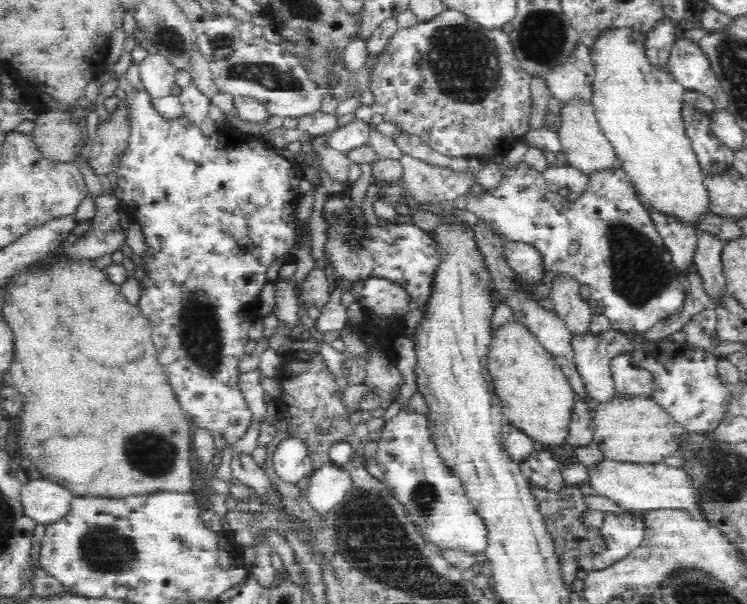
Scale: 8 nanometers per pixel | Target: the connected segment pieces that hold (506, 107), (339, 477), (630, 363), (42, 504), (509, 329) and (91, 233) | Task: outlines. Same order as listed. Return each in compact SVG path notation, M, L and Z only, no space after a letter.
M445 8L440 14L432 16L430 20L418 22L412 28L398 29L390 38L389 45L379 56L375 71L371 76L371 90L375 99L375 104L371 107L374 114L381 115L384 121L397 122L406 132L419 136L422 143L428 145L443 157L464 159L478 157L485 153L507 154L512 146L519 142L520 136L531 128L531 109L533 106L531 75L520 67L520 62L516 59L515 50L508 33L503 32L502 29L483 28L456 9Z
M322 464L313 472L312 479L308 500L313 503L314 509L322 514L339 504L349 486L348 472L336 464Z
M621 353L611 361L615 392L640 393L651 396L652 377L645 368L634 363L632 353Z
M46 478L30 480L21 490L24 514L37 524L48 525L64 518L74 494Z
M511 318L502 322L496 330L490 330L488 338L488 352L485 353L486 368L492 379L494 393L500 399L502 414L512 426L531 436L534 441L544 445L562 445L568 434L568 416L572 408L572 387L567 381L566 375L557 366L552 355L544 348L544 345L536 338L536 335L528 329L528 326Z
M112 195L92 196L96 208L91 227L72 246L62 246L63 252L78 253L96 259L109 253L119 255L124 241L119 223L119 199Z

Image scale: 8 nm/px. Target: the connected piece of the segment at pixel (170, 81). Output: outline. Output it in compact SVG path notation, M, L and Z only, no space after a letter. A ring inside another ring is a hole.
M151 50L139 66L143 88L152 99L171 95L177 69L168 58Z

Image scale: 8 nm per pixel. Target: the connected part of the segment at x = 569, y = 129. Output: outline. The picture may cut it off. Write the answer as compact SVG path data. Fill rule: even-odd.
M573 94L572 97L565 98L560 104L561 125L554 129L560 143L560 150L564 152L567 163L573 168L580 170L584 175L592 172L613 169L617 166L613 146L608 142L604 133L600 130L595 120L595 111L588 99Z

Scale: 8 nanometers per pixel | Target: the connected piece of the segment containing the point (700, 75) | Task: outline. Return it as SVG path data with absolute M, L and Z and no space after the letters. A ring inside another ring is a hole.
M680 38L672 48L670 57L672 75L687 91L708 96L714 109L727 109L726 94L715 76L707 55L698 43Z

